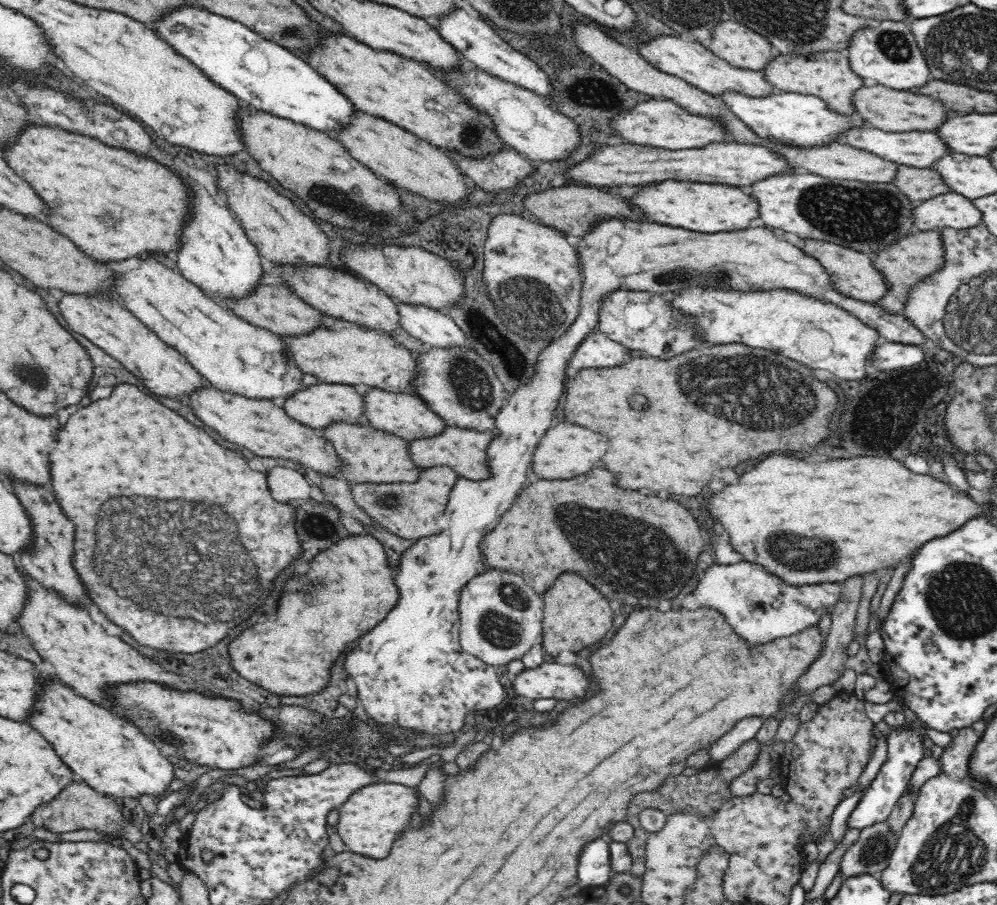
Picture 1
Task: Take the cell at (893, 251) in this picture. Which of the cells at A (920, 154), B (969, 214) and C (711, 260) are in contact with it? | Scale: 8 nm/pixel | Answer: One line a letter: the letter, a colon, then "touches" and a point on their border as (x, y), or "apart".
A: apart
B: touches (928, 230)
C: touches (886, 309)

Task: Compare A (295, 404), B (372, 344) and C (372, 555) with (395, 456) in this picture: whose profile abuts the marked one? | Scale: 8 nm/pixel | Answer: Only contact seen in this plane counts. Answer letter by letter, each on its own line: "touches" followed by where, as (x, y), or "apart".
A: touches (345, 422)
B: apart
C: apart

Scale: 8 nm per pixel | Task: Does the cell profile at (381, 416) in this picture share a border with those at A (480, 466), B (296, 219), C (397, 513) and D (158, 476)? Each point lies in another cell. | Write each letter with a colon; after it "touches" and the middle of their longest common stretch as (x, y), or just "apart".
A: touches (430, 437)
B: apart
C: apart
D: apart

